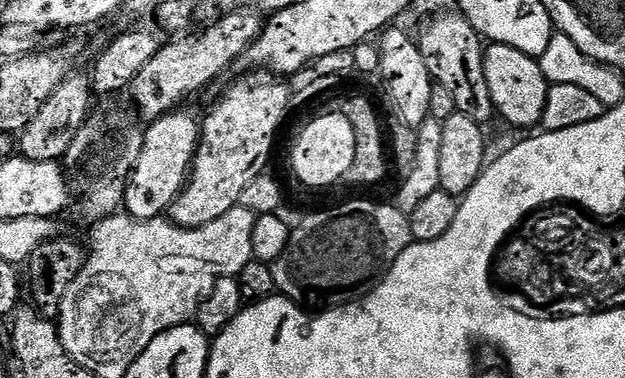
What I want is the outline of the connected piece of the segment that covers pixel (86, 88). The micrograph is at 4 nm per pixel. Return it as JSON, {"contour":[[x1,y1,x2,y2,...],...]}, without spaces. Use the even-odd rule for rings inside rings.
{"contour":[[73,72,58,86,58,89,43,103,38,114,28,123,28,127,18,136,18,152,26,160,34,162,63,161,70,150,78,130,88,119,94,101,91,79,87,73]]}

